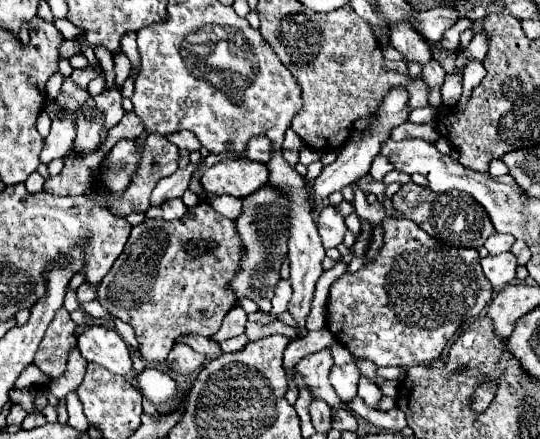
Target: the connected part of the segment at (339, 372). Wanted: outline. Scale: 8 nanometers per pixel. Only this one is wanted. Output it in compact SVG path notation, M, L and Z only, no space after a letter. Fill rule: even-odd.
M345 364L345 366L333 366L331 368L331 384L335 392L341 396L343 402L351 400L357 396L357 382L359 382L359 368L355 364Z

